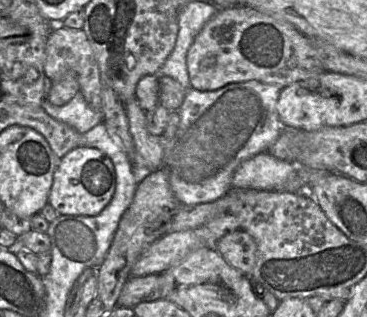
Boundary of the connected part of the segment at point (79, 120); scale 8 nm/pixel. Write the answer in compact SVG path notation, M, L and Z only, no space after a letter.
M79 91L62 106L52 105L47 98L41 106L52 118L68 124L82 134L103 121L102 112L91 108Z

